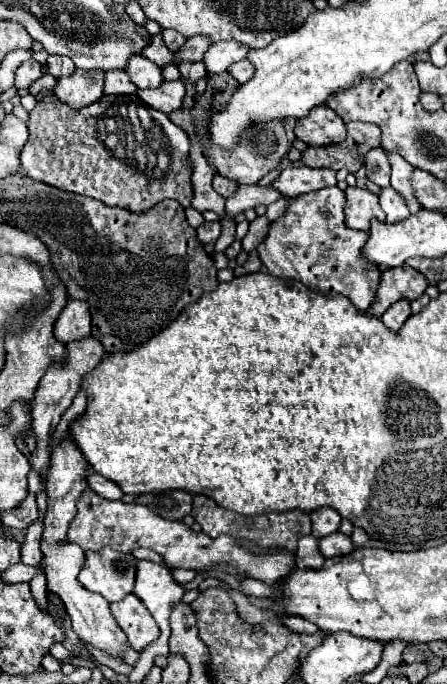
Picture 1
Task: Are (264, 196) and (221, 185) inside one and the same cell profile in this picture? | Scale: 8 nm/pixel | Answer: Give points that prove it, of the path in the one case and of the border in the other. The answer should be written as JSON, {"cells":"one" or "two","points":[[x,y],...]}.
{"cells":"two","points":[[225,200],[227,198],[232,197],[232,195],[234,195],[235,193],[235,190],[238,190],[239,186]]}

